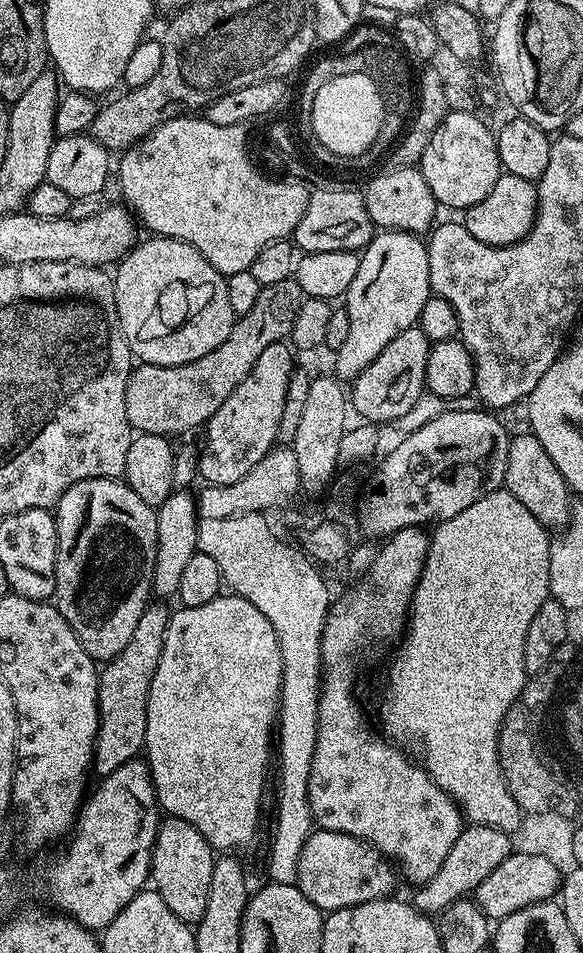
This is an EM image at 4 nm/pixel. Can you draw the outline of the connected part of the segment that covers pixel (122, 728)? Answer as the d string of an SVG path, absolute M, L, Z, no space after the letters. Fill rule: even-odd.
M152 602L144 609L142 618L130 642L113 660L99 669L98 706L100 725L96 735L94 772L103 778L118 770L126 762L137 759L144 752L146 738L146 706L150 694L150 682L154 682L154 670L158 670L158 658L162 658L162 642L166 634L170 608L167 603Z

